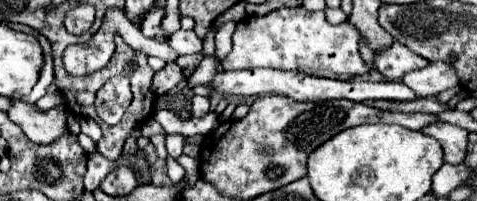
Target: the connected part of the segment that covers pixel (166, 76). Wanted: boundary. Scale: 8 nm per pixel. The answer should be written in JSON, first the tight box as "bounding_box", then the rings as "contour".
{"bounding_box":[152,62,184,96],"contour":[[[168,62],[162,70],[158,70],[158,72],[154,74],[152,90],[160,96],[160,94],[166,94],[166,92],[170,92],[172,88],[176,88],[182,80],[184,80],[182,68],[180,68],[176,62]]]}

